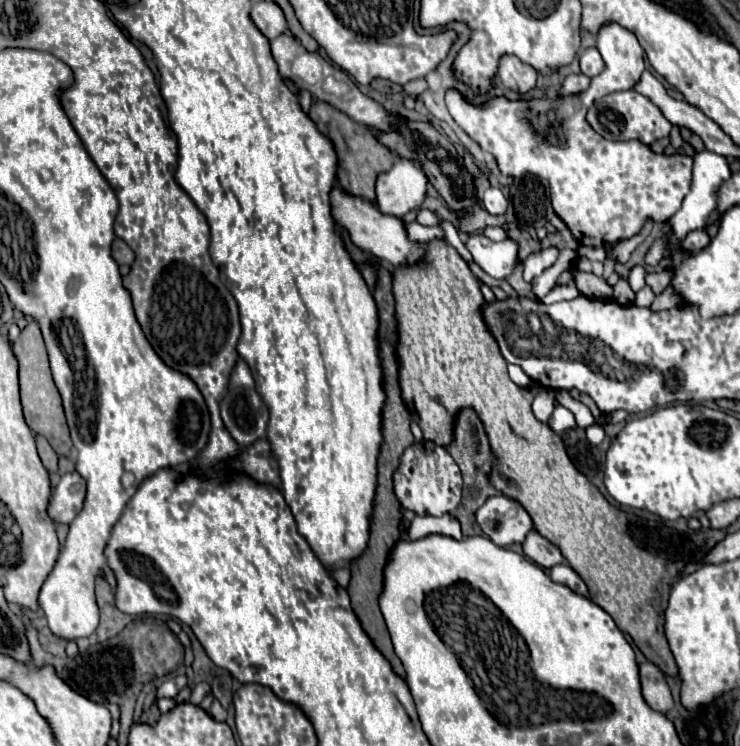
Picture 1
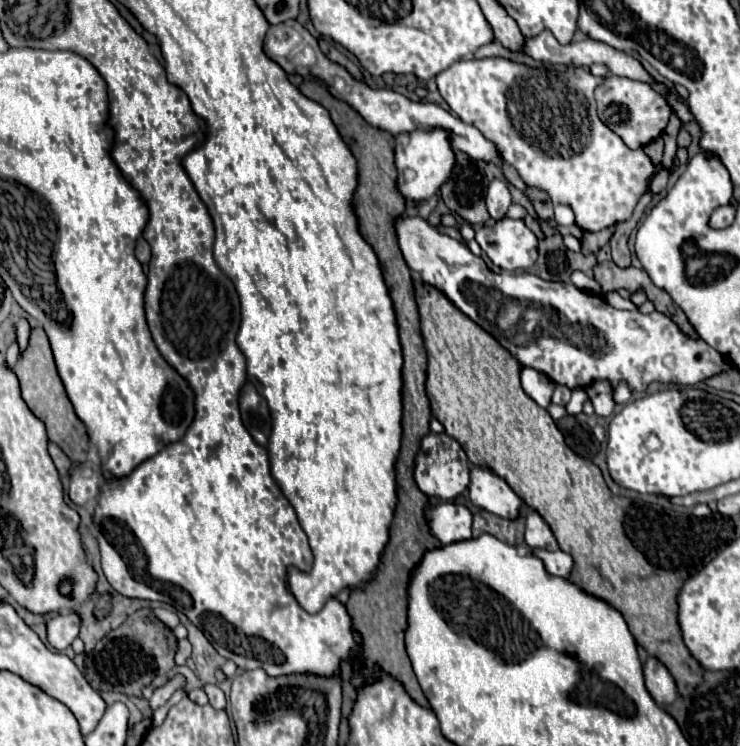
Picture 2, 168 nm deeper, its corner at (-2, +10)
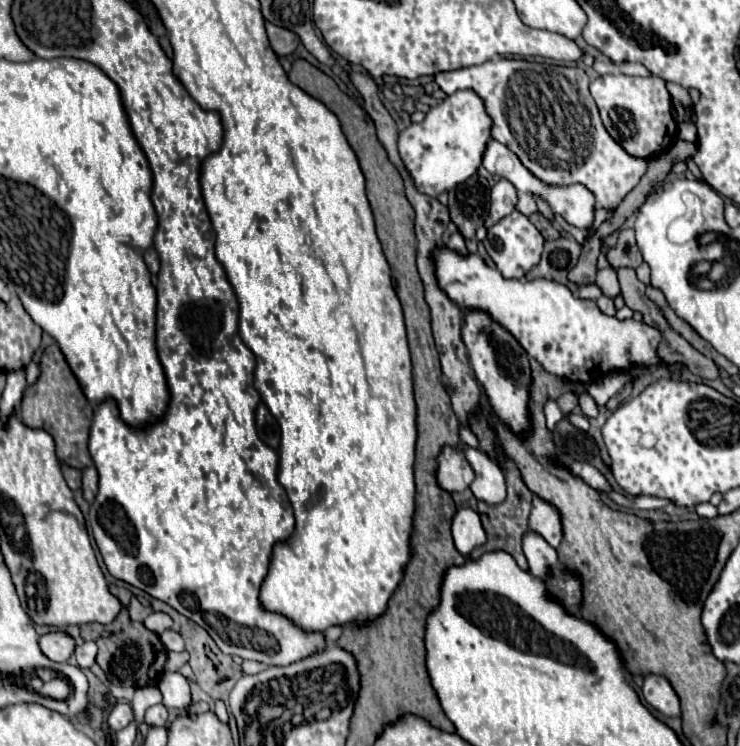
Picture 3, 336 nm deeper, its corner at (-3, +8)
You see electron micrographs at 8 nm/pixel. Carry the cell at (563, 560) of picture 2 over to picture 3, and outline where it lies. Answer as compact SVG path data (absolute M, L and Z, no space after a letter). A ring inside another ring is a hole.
M527 530L527 536L523 536L523 552L527 556L527 562L529 562L533 576L545 578L547 572L551 568L555 568L555 564L557 564L555 548L551 548L543 540L543 536L539 536L537 532Z

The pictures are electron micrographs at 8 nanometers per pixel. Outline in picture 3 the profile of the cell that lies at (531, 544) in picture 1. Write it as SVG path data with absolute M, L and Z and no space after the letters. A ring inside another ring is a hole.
M535 496L535 500L533 500L533 508L529 514L529 528L535 530L537 534L541 534L553 548L557 548L563 538L559 510L551 502L547 502L539 496Z

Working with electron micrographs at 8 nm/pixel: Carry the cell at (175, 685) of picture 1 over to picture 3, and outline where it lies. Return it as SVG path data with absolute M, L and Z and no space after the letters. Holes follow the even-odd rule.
M155 704L145 712L145 722L149 726L165 726L167 718L169 718L169 714L167 714L167 708L163 704Z

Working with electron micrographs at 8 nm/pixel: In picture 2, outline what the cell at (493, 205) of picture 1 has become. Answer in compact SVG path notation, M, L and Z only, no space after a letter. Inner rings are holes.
M492 180L486 189L486 206L494 220L502 220L510 206L510 190L502 180Z

